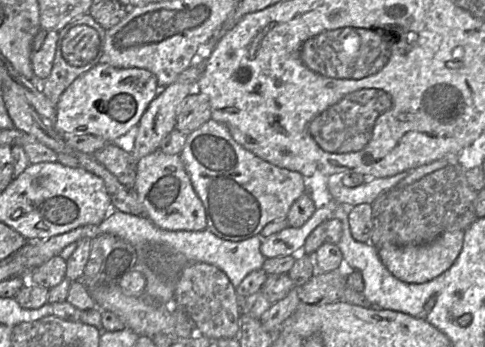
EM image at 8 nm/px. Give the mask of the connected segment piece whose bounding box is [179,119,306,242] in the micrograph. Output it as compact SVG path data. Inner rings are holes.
M212 119L187 135L179 155L203 203L207 229L225 240L240 242L259 235L268 223L286 218L292 204L306 193L302 174L259 158L237 143L224 124Z

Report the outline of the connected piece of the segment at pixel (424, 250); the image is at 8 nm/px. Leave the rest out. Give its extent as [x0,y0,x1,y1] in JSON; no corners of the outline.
[378,231,465,283]

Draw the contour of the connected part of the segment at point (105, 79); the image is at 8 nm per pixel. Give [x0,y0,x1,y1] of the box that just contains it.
[54,62,161,143]

